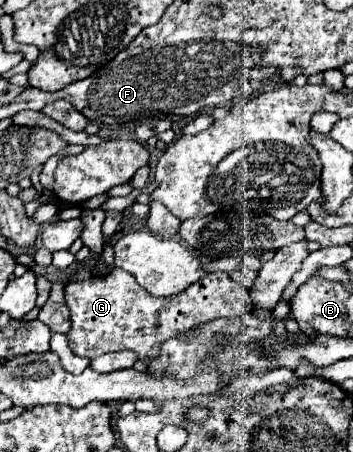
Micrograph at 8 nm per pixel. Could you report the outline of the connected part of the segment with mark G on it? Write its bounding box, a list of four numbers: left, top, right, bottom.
[65,269,253,361]

